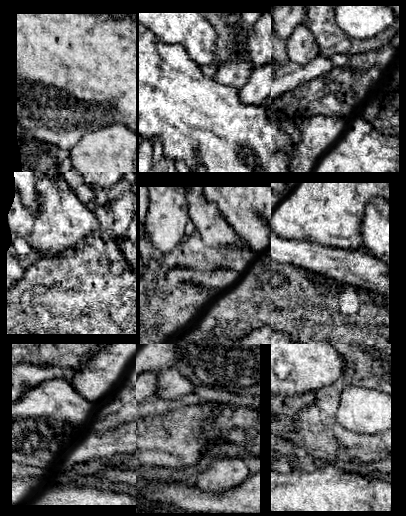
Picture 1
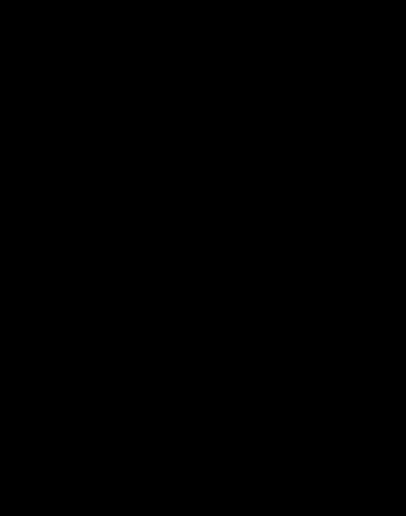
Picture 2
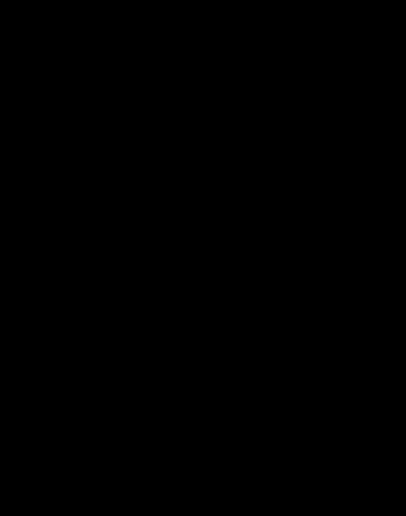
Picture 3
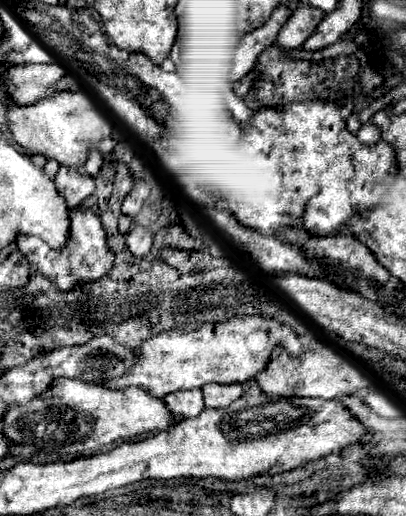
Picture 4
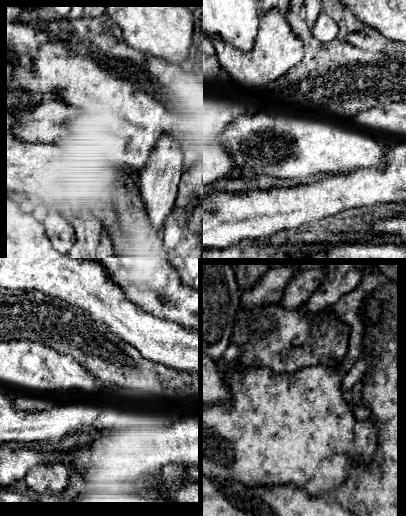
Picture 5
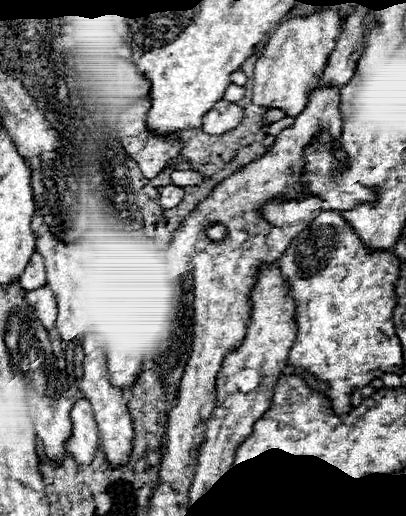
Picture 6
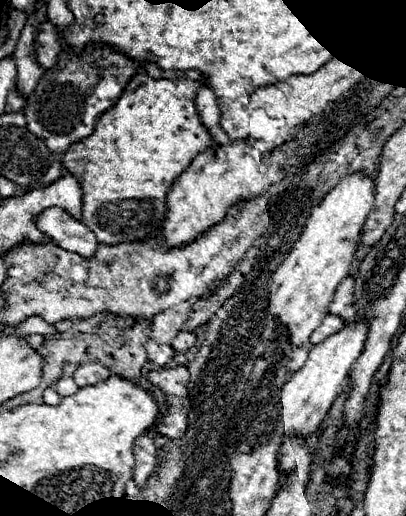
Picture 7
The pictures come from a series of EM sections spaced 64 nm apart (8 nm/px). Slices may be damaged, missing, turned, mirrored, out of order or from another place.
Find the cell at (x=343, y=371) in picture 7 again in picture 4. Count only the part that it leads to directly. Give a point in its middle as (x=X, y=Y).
(x=71, y=419)

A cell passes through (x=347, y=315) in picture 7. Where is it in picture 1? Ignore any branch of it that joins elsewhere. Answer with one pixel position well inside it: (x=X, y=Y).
(x=172, y=385)

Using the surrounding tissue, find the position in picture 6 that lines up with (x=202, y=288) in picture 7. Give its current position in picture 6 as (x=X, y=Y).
(x=183, y=254)

